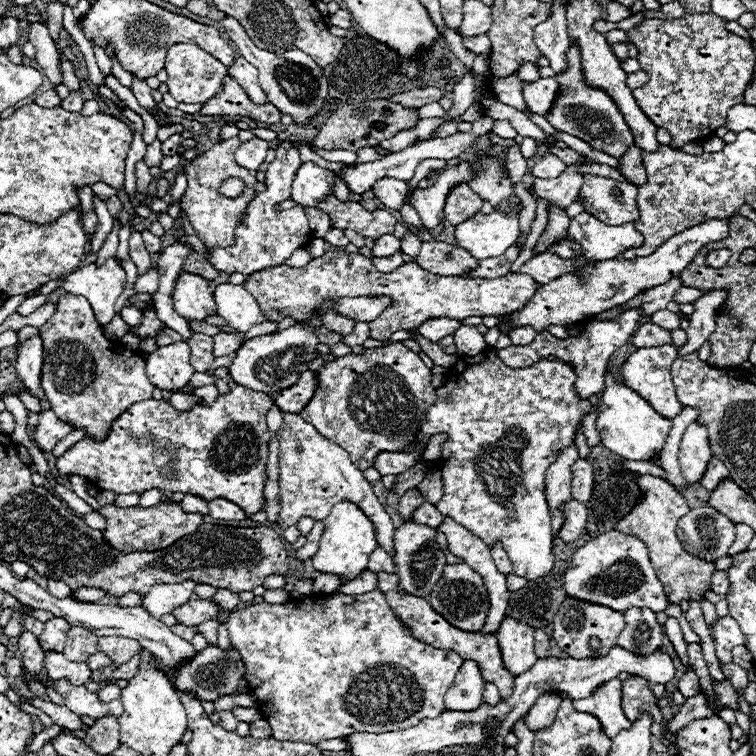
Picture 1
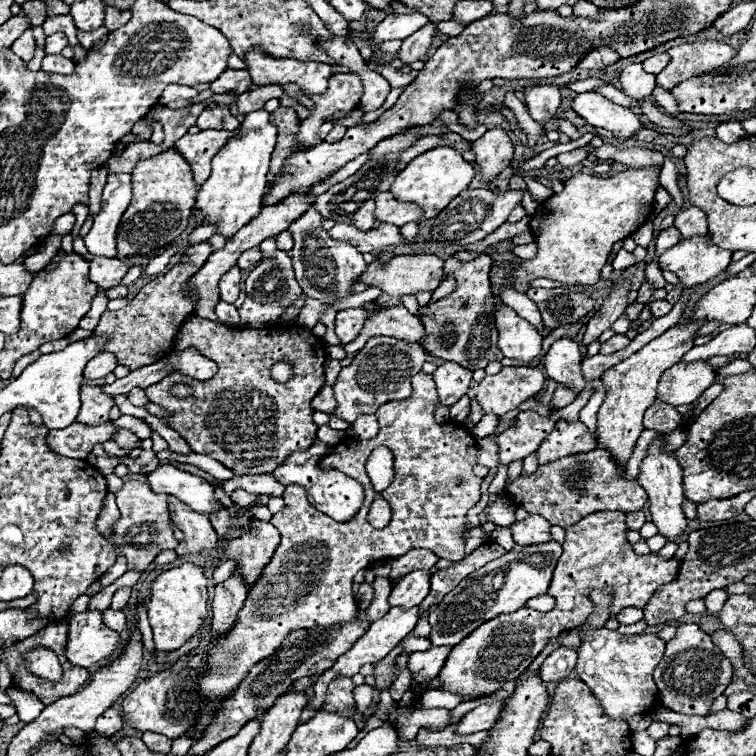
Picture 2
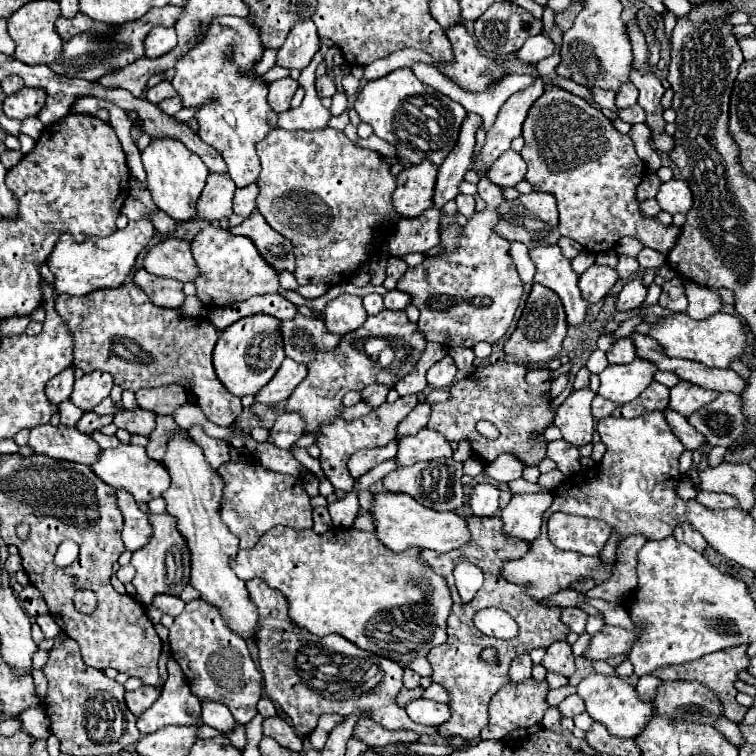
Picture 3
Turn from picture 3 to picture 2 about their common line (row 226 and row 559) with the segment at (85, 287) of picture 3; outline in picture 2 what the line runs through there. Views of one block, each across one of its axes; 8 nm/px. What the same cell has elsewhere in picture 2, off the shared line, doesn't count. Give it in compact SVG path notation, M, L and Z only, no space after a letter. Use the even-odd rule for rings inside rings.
M128 480L116 492L116 496L118 496L120 518L114 522L112 528L114 538L108 542L122 550L128 562L128 570L144 572L162 550L174 550L178 546L178 540L174 538L172 532L172 520L168 514L168 494L156 494L150 490L148 484L138 480Z

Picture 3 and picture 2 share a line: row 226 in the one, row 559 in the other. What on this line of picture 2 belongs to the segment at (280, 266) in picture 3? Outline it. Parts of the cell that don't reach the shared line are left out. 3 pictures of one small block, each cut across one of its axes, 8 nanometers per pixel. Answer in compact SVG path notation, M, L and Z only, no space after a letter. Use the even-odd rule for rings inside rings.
M256 520L250 534L232 538L230 542L226 542L222 552L226 558L236 560L236 570L242 574L242 580L250 588L262 576L278 544L280 544L278 530L268 522Z

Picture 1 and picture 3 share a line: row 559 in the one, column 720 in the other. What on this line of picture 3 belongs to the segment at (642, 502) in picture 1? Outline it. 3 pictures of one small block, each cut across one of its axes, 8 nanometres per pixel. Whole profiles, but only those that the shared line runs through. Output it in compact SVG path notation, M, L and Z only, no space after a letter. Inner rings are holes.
M734 646L732 650L720 650L716 654L708 654L698 658L696 662L688 662L688 664L680 664L680 666L664 666L664 668L658 668L654 670L652 674L660 680L698 680L702 684L706 684L708 688L712 688L718 696L720 696L720 702L724 706L724 716L729 720L738 723L740 722L748 709L743 709L743 706L736 702L736 680L738 680L738 672L740 670L746 670L748 668L748 654L746 654L748 646Z

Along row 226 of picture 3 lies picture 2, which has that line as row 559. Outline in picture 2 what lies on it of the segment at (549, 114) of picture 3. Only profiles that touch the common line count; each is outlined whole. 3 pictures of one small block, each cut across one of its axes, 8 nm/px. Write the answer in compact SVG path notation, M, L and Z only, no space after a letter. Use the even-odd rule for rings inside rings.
M618 510L596 512L582 518L582 522L576 526L570 526L566 530L566 542L562 546L564 552L556 564L550 586L556 606L550 612L520 608L510 614L500 614L484 622L484 626L478 626L472 634L468 634L468 638L464 638L464 642L460 642L460 646L452 648L452 654L448 654L438 676L438 690L458 694L466 702L504 688L532 664L532 660L554 636L564 630L578 628L594 612L588 594L596 588L614 588L614 604L610 608L612 618L616 618L616 614L628 606L644 608L658 586L674 580L674 574L678 572L678 560L666 560L656 554L634 554L626 540L626 532L628 528L624 524L624 512Z

